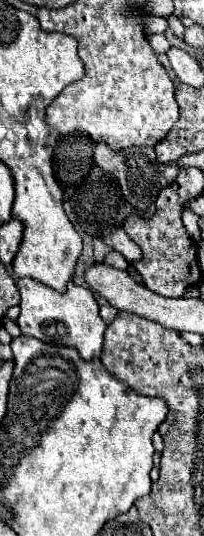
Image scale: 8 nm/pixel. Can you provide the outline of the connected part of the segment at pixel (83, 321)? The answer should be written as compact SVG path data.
M18 279L16 281L22 301L20 301L20 317L18 325L24 335L32 335L44 343L54 343L54 345L66 345L72 347L84 357L84 361L92 361L94 357L102 355L104 349L104 331L106 323L102 321L98 313L98 303L92 295L90 289L74 285L72 281L68 283L66 293L58 293L34 279Z

